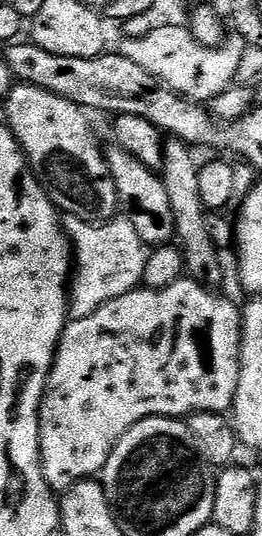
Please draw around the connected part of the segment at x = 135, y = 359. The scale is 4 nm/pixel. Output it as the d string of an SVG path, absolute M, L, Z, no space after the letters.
M183 276L178 279L176 284L172 284L168 288L163 290L147 290L145 288L139 288L128 292L124 296L120 296L116 300L112 300L108 304L104 304L96 312L92 312L92 316L87 318L79 318L71 321L67 325L66 329L62 331L62 341L58 344L58 349L54 356L54 367L50 370L50 378L46 381L46 393L42 395L42 407L38 413L38 423L40 424L40 452L42 453L42 471L46 477L46 483L49 484L51 490L55 492L65 492L72 489L78 482L84 482L93 479L95 476L101 475L102 469L106 467L106 461L108 456L116 448L116 444L124 436L124 432L128 432L128 428L132 428L140 420L145 418L177 418L179 420L185 419L187 416L196 413L212 413L212 414L226 414L227 411L233 407L234 397L236 396L236 390L238 388L238 381L240 380L240 358L242 356L242 310L240 306L237 306L234 302L229 302L226 298L221 298L220 295L214 294L215 292L211 287L201 283L195 282L193 278L189 276Z

